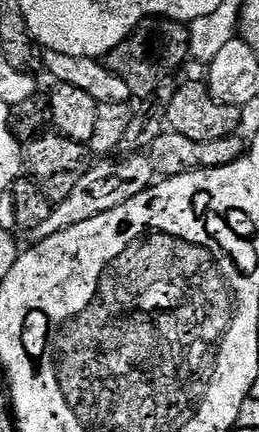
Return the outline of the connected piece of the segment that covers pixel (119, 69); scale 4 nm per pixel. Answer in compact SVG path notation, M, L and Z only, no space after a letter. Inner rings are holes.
M146 20L133 29L103 62L115 76L127 84L132 97L153 98L172 70L177 70L185 61L190 61L189 26L172 20Z

